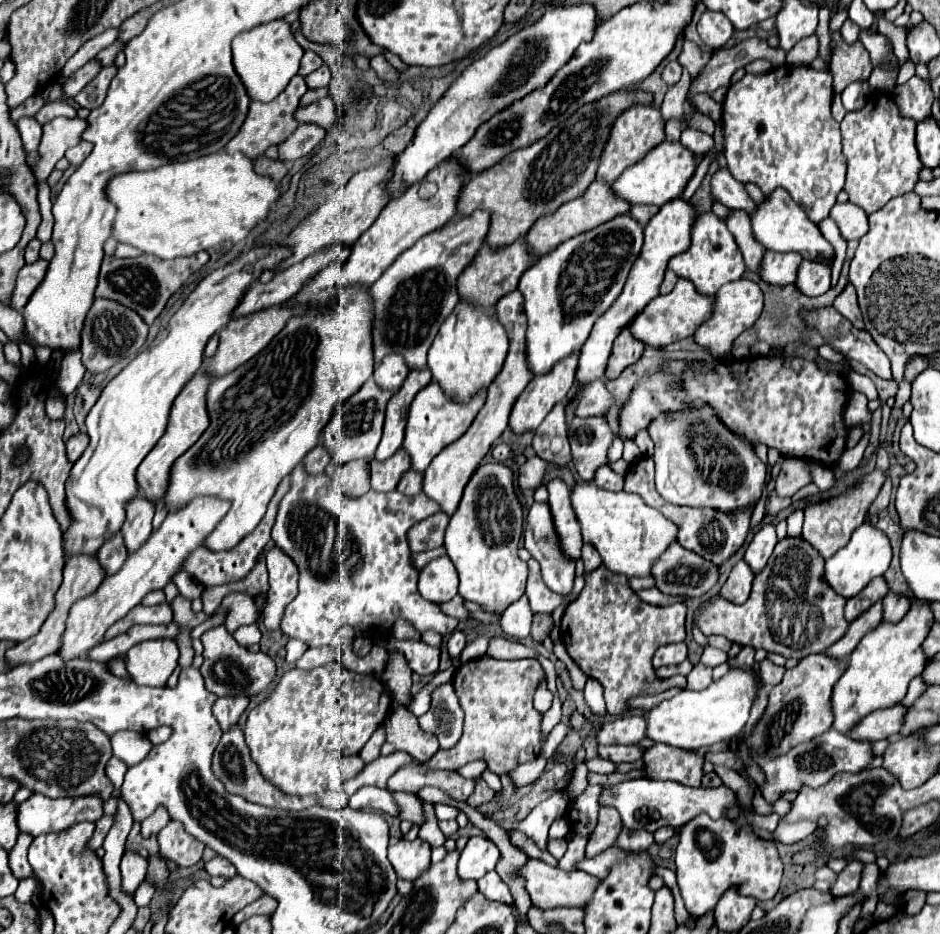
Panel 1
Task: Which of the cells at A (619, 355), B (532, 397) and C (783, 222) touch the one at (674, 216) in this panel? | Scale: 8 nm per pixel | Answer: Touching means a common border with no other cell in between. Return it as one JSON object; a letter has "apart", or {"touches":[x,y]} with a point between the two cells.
{"A":{"touches":[610,350]},"B":{"touches":[577,365]},"C":"apart"}

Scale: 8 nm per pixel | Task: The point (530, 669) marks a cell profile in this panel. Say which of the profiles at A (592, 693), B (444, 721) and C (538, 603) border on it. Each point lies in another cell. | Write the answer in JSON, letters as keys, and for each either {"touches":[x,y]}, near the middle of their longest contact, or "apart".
{"A":"apart","B":{"touches":[462,721]},"C":"apart"}

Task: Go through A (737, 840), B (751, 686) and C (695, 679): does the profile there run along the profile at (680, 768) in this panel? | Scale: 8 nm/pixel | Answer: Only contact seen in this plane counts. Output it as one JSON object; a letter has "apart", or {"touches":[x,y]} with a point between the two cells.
{"A":"apart","B":{"touches":[674,748]},"C":"apart"}

